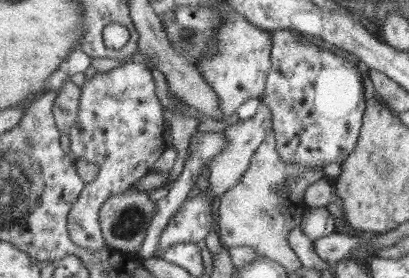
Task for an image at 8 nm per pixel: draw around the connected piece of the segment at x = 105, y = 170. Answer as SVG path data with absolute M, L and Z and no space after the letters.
M132 60L113 68L108 73L96 73L90 80L85 80L82 85L80 110L76 122L70 129L70 151L76 160L83 160L97 164L100 167L97 180L85 184L79 199L73 203L69 217L67 217L67 229L69 237L76 244L89 248L94 252L104 250L104 233L100 225L100 211L110 196L130 190L133 183L145 177L152 171L157 160L164 154L168 147L164 132L166 131L163 118L163 106L155 93L155 79L151 73L151 66L146 61Z

